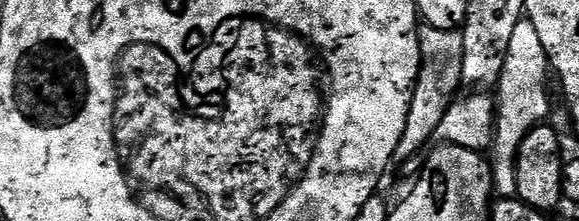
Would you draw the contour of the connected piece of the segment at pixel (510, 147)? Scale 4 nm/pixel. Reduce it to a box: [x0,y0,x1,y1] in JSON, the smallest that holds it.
[488,18,552,199]

